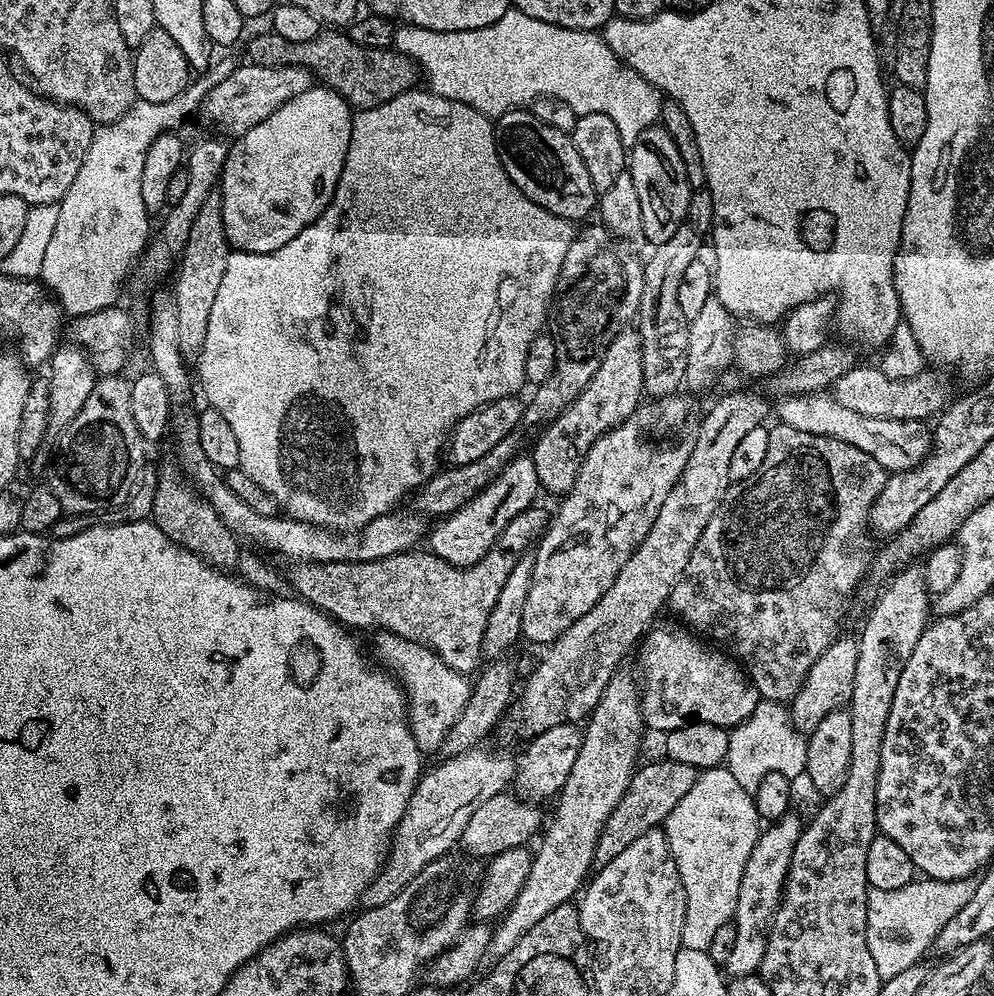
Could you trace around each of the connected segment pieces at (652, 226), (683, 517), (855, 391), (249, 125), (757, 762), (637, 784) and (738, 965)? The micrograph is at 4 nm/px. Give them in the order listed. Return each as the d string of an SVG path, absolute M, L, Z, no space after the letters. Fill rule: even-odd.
M653 126L638 134L636 143L631 145L626 156L626 170L634 178L634 187L638 190L638 202L642 202L642 230L644 240L655 246L666 242L674 235L674 230L688 219L688 197L690 189L686 178L686 166L674 138L663 126Z
M734 392L730 396L724 396L708 413L703 413L702 419L699 421L696 430L696 441L694 442L694 450L690 454L690 458L686 462L686 466L682 470L682 474L678 478L678 482L674 482L674 486L670 490L670 494L666 494L666 502L662 502L662 510L658 510L658 518L654 518L654 526L650 526L650 534L646 534L646 538L642 538L642 542L636 548L634 554L630 554L630 558L626 562L626 566L622 566L622 570L618 570L618 578L614 578L614 582L610 586L610 590L606 590L606 594L602 594L602 598L598 598L598 602L594 606L590 606L590 610L586 610L586 614L582 614L582 618L578 618L578 622L574 622L574 626L570 626L570 630L566 630L560 637L554 641L547 649L548 652L540 660L540 665L532 672L532 677L524 684L524 693L519 693L518 699L515 701L511 712L503 721L502 728L505 728L512 736L524 736L523 738L531 738L542 734L546 730L550 730L550 726L562 726L563 724L579 725L581 722L587 721L591 716L594 706L598 706L598 702L602 698L602 694L606 690L606 686L610 682L610 678L621 667L620 659L627 654L641 641L641 638L647 633L648 629L653 627L656 615L672 599L672 591L674 586L678 586L678 578L682 578L682 574L686 570L686 562L690 562L690 554L694 554L694 546L698 546L698 538L702 538L702 530L706 530L706 526L710 522L710 518L714 518L714 514L720 509L720 503L724 501L724 495L728 493L730 487L730 457L734 455L734 449L738 446L738 442L742 442L745 434L750 434L750 430L761 427L765 423L764 419L768 416L768 404L760 396L755 396L752 392Z
M879 366L850 369L838 378L830 389L833 400L837 400L849 410L866 414L866 418L890 418L891 420L931 421L949 403L948 384L939 376L939 371L925 370L914 378L891 380L882 374ZM933 415L933 416L932 416ZM932 416L932 417L931 417Z
M244 62L241 68L224 76L205 96L199 105L199 115L204 115L208 124L213 124L225 137L239 138L246 135L258 122L270 118L278 106L290 102L290 98L298 98L298 94L306 94L314 86L314 77L310 70L300 66L258 66Z
M761 699L758 706L754 706L754 714L750 714L750 718L746 718L728 733L728 758L726 767L730 770L730 774L734 774L738 786L742 786L742 790L755 794L758 790L758 784L762 782L762 778L766 778L766 774L786 774L788 777L802 774L806 766L806 758L808 757L808 741L805 733L798 731L792 725L792 713L781 701Z
M660 758L657 764L648 764L643 768L644 765L633 772L628 792L622 794L618 806L614 806L606 822L596 847L594 864L597 869L604 868L606 862L618 858L618 854L622 854L622 850L626 850L634 838L646 834L646 830L661 827L670 810L674 810L679 800L690 791L690 786L694 786L698 775L698 769L694 766L686 766L686 762L674 762L667 758Z
M790 810L782 818L771 821L761 831L754 850L750 850L750 858L746 858L746 870L742 870L742 886L738 886L734 950L722 965L729 977L754 976L759 973L762 954L766 954L768 931L772 929L774 914L778 910L780 899L784 897L784 884L788 881L794 846L798 846L798 838L805 827L805 821L800 821L795 816L795 811Z

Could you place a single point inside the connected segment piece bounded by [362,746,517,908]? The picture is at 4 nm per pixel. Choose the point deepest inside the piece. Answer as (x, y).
(445, 798)

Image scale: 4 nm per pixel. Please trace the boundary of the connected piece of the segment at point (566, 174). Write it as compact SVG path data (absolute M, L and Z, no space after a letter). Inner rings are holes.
M527 107L510 108L506 114L495 117L496 149L498 158L506 170L506 174L530 198L530 202L538 202L550 214L558 214L558 218L566 218L573 222L587 221L588 215L593 215L598 204L598 193L594 182L590 182L590 170L582 163L582 158L574 146L571 135L562 130L554 130L554 126L546 126L542 118L538 118Z

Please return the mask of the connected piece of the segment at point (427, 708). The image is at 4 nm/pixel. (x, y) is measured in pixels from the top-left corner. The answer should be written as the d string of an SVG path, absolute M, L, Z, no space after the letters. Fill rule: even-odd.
M381 631L376 640L379 663L400 681L408 701L408 714L414 738L420 742L421 753L439 753L446 734L466 710L470 702L472 684L465 673L454 670L442 662L442 658L422 644L415 644L393 632Z

